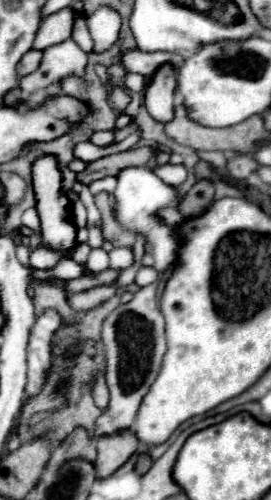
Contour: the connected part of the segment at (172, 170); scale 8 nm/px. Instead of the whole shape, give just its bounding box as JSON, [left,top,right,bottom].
[154,163,188,187]

